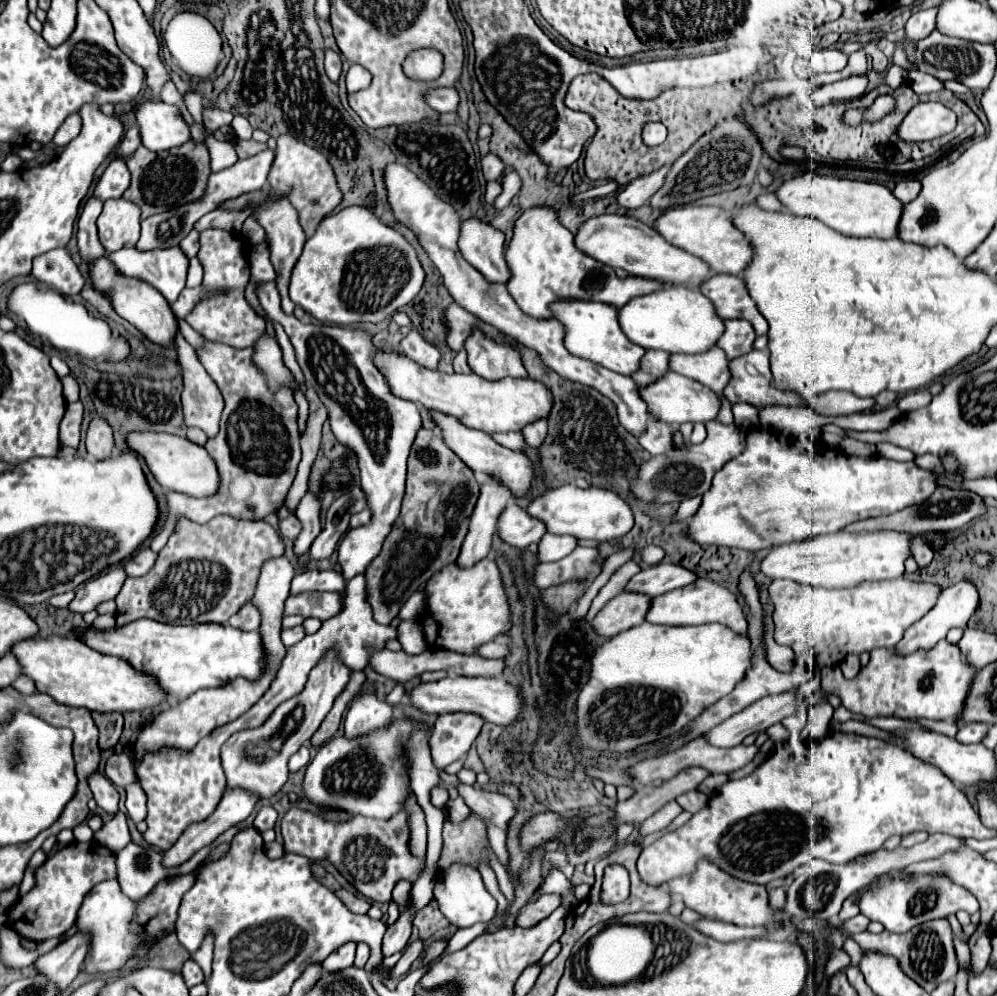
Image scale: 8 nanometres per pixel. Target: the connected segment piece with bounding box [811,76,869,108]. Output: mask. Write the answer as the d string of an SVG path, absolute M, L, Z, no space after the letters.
M851 76L851 78L845 78L841 82L825 84L811 96L811 104L815 108L821 108L821 106L827 106L831 102L853 100L853 98L857 98L857 96L861 96L865 92L867 82L869 80L865 76Z

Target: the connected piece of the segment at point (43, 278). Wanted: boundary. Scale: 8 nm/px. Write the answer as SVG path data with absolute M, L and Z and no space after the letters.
M65 248L51 250L51 252L45 252L43 256L37 256L33 260L31 276L37 282L45 282L67 296L79 294L81 288L85 286L85 278L81 276L77 264L71 260Z

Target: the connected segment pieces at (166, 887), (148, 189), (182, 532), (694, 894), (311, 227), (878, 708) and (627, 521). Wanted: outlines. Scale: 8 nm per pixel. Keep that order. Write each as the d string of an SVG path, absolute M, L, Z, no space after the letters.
M195 872L179 876L171 882L161 880L153 888L155 892L151 896L145 896L139 902L131 902L121 892L117 880L103 880L95 884L95 888L85 896L77 916L79 930L89 932L93 936L91 950L83 962L83 968L87 972L117 972L133 956L133 950L137 944L141 942L153 944L165 932L173 932L181 898L191 888L191 884L195 884Z
M187 142L183 146L165 150L165 152L149 152L147 148L137 148L131 156L131 186L123 194L123 198L135 202L143 218L151 214L165 212L169 208L177 208L191 200L199 200L205 194L205 184L209 178L209 152L205 144Z
M179 516L153 568L145 576L125 580L115 598L117 624L123 626L139 618L167 624L227 624L251 600L261 564L271 556L281 556L283 550L281 536L263 520L215 516L207 524L195 524Z
M707 860L699 862L695 874L671 880L669 892L679 894L683 898L685 906L695 910L697 914L711 918L711 920L729 922L735 926L767 926L767 924L787 918L787 916L783 916L785 912L773 912L769 908L765 886L735 880L733 876L727 876L727 872L719 872L719 868Z
M279 136L277 148L275 148L275 162L269 172L269 184L273 190L279 190L287 194L287 200L293 204L293 208L299 214L299 222L307 236L315 232L319 222L335 210L335 206L341 204L341 192L337 188L337 180L333 174L331 164L327 158L311 148L309 144L303 144L301 140L295 140L293 136Z
M939 640L939 644L935 644L935 648L931 648L931 650L919 650L919 652L907 654L907 656L895 654L893 648L877 648L869 656L871 656L869 664L865 668L861 668L861 672L853 680L843 678L839 666L821 669L823 690L839 696L841 704L849 712L861 714L865 718L897 716L897 718L931 718L931 720L953 720L955 722L957 716L961 714L963 702L967 698L969 684L977 672L975 668L971 668L965 662L965 656L959 652L959 648L955 644L949 644L947 640Z
M565 484L533 498L525 510L529 516L541 520L551 534L569 534L575 538L591 540L615 540L633 528L631 508L615 492L603 488L581 490L575 484Z

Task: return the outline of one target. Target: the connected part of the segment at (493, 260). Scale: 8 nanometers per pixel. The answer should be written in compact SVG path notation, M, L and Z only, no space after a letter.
M465 220L461 224L461 238L459 238L459 250L463 258L473 264L489 282L501 282L507 284L511 278L511 270L507 268L507 260L503 256L505 252L505 234L493 228L491 224L485 224L481 220Z

